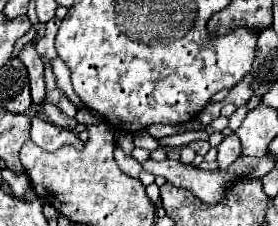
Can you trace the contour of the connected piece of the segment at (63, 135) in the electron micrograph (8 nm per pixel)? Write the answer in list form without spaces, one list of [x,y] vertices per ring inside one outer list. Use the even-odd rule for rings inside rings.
[[[33,118],[31,122],[31,140],[43,148],[43,150],[49,150],[49,152],[55,152],[59,146],[65,146],[65,144],[71,144],[71,146],[77,146],[77,148],[83,148],[83,142],[77,140],[75,132],[69,132],[69,130],[61,130],[41,118]]]

